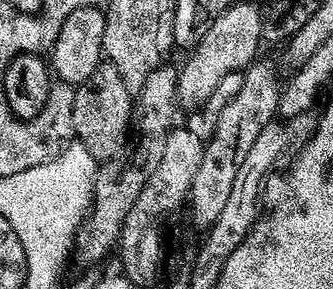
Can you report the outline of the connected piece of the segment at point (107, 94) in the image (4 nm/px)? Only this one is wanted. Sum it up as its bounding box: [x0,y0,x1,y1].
[68,60,132,160]

